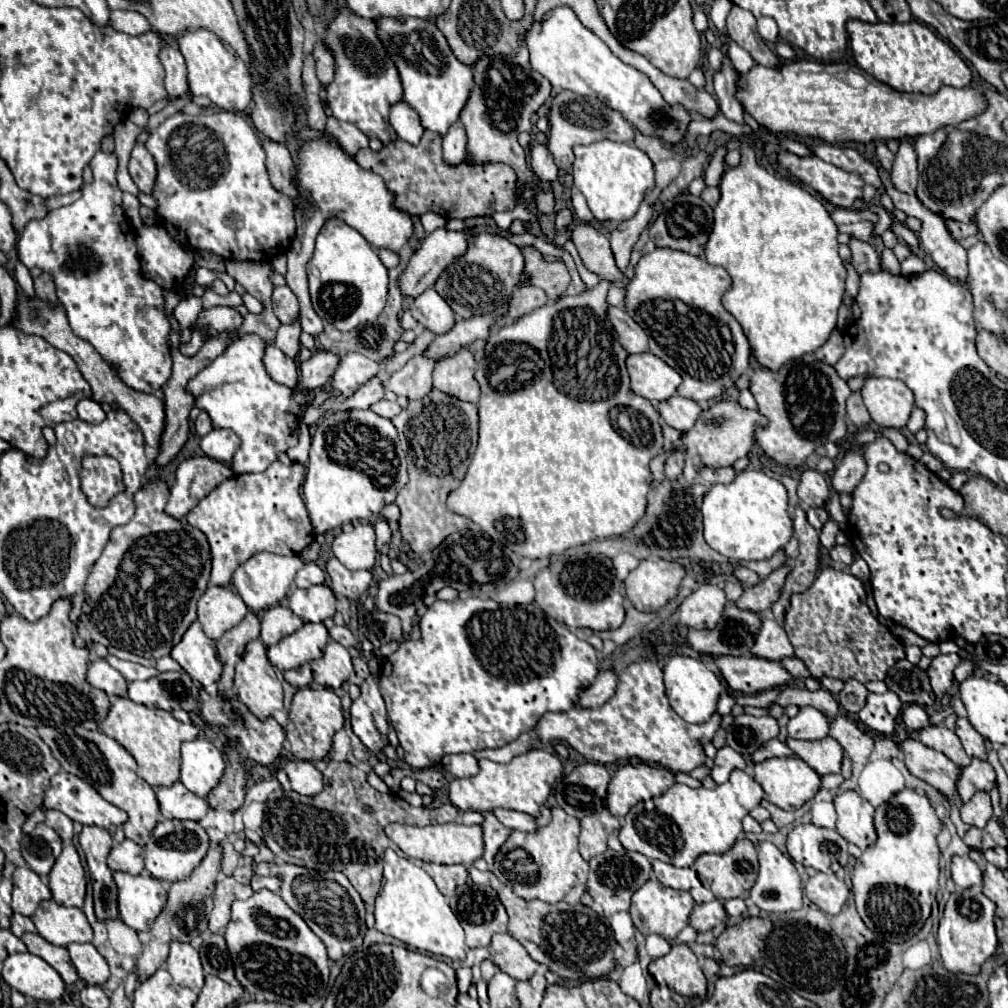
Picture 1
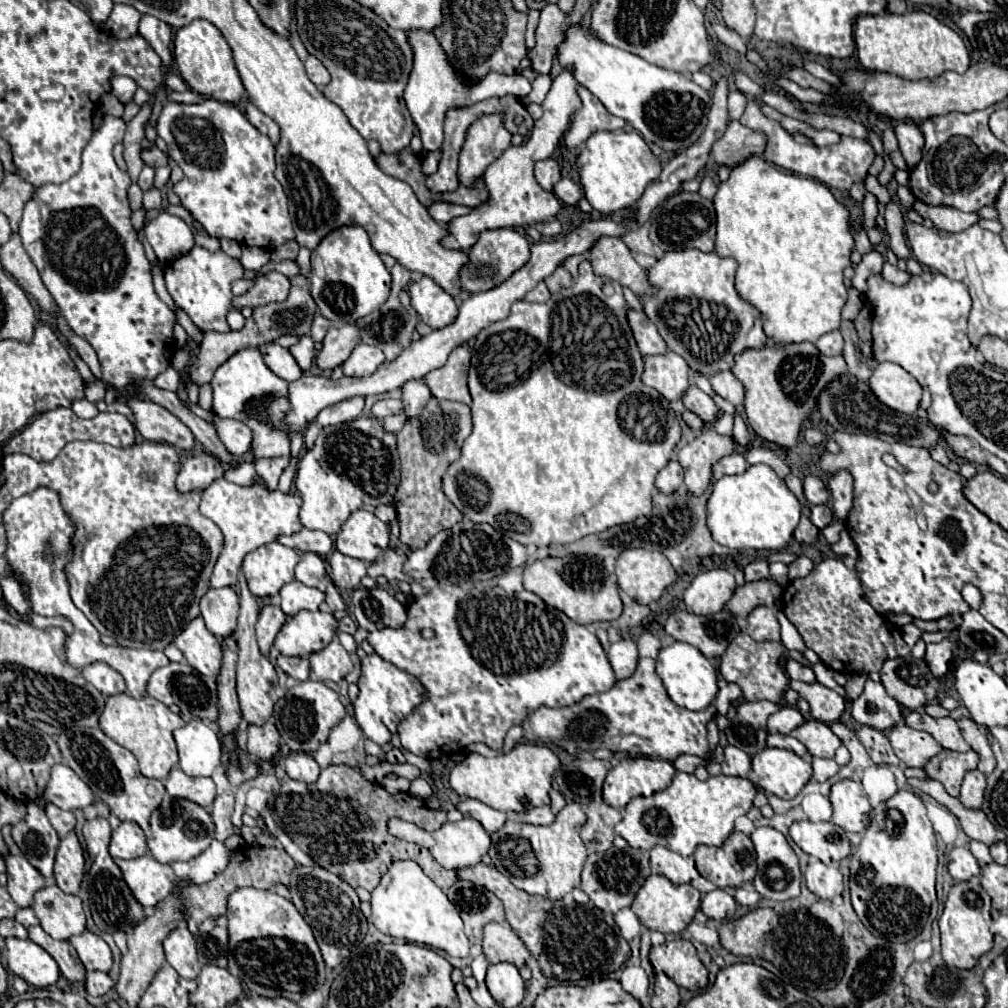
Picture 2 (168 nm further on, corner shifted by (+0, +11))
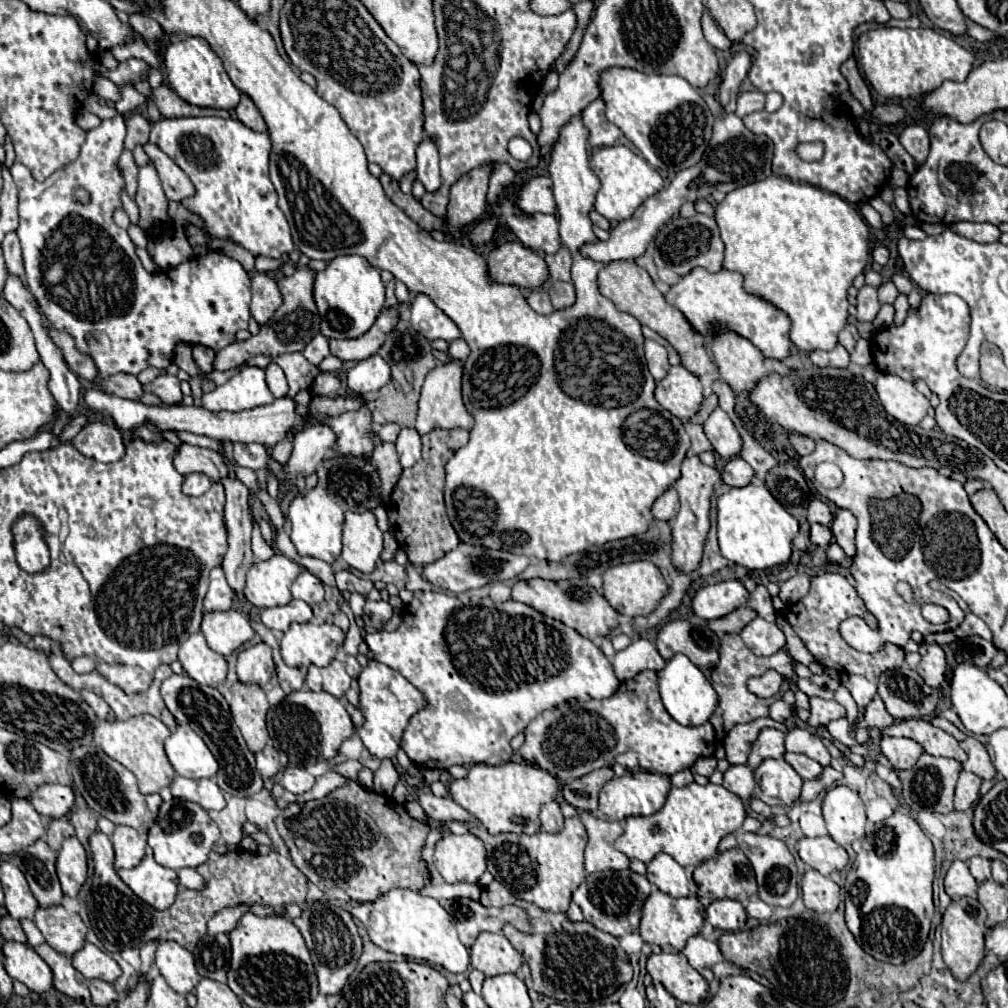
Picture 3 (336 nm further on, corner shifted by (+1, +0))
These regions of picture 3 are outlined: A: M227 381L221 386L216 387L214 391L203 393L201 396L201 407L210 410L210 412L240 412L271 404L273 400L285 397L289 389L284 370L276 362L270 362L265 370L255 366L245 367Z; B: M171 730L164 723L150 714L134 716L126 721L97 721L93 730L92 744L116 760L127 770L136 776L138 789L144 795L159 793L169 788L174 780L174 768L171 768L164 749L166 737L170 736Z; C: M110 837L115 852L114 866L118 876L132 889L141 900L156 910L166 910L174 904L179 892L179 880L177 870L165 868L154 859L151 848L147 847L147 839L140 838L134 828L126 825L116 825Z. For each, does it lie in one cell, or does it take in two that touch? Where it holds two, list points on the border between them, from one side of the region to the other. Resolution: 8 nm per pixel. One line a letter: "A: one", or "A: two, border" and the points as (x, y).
A: two, border (265, 370), (265, 383), (275, 398)
B: one
C: two, border (147, 847), (142, 859), (134, 867), (117, 869)

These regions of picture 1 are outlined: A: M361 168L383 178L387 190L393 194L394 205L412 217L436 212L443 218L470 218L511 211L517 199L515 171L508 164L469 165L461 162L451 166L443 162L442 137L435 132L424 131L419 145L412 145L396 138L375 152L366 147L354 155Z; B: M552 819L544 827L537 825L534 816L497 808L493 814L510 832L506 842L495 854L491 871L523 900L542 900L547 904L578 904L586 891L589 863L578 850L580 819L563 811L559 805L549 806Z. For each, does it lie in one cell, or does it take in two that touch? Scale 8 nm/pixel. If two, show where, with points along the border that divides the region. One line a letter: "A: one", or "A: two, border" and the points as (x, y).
A: one
B: two, border (540, 827), (534, 832), (512, 831)

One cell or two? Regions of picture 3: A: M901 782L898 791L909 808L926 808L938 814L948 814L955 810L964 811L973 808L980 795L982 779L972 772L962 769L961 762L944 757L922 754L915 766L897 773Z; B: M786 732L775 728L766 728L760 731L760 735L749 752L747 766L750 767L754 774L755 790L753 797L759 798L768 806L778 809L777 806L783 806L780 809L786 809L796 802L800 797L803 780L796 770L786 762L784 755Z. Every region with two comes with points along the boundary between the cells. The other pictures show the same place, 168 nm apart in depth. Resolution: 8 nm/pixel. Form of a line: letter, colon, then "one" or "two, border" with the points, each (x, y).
A: two, border (962, 769), (958, 773), (954, 784), (952, 802), (954, 808)
B: two, border (782, 758), (768, 757), (753, 771)

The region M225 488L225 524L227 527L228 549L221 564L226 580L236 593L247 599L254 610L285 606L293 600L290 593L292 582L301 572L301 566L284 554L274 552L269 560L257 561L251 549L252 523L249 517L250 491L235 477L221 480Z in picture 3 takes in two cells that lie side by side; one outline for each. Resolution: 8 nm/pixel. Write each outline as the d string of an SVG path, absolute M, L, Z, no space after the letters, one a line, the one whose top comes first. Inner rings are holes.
M226 477L221 480L225 488L225 524L227 527L227 544L228 549L221 564L222 571L226 575L226 580L236 593L242 594L245 586L245 578L251 564L255 564L254 553L251 549L252 523L249 517L250 491L248 488L237 480L235 477Z
M274 552L269 560L256 560L246 573L241 596L247 599L256 611L285 606L293 600L290 587L301 569L296 562L278 552Z

